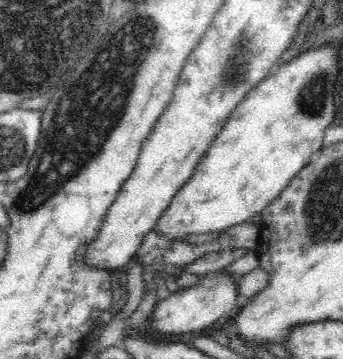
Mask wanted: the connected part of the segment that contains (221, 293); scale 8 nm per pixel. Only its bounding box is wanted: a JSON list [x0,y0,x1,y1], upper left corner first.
[149,271,239,334]

